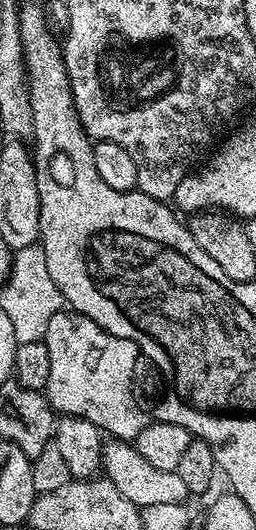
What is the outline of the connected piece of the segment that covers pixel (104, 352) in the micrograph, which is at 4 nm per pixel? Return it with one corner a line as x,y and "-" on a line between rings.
70,310
53,314
47,327
45,343
49,350
49,382
45,395
56,413
85,418
93,422
100,432
116,440
134,441
149,423
149,416
143,413
142,406
135,401
135,363
141,360
139,347
125,338
117,338
101,330
97,322

